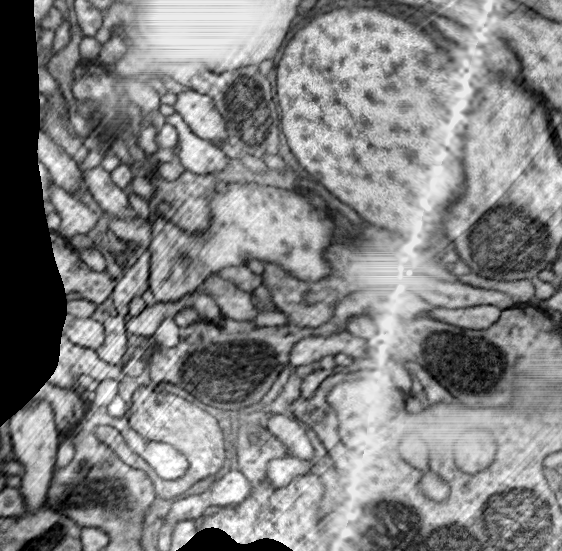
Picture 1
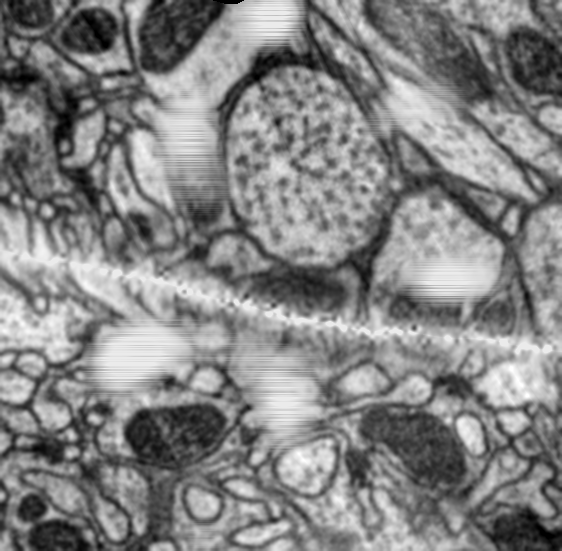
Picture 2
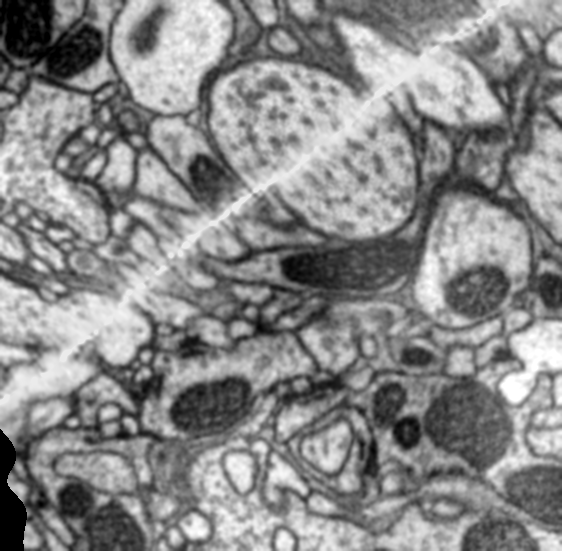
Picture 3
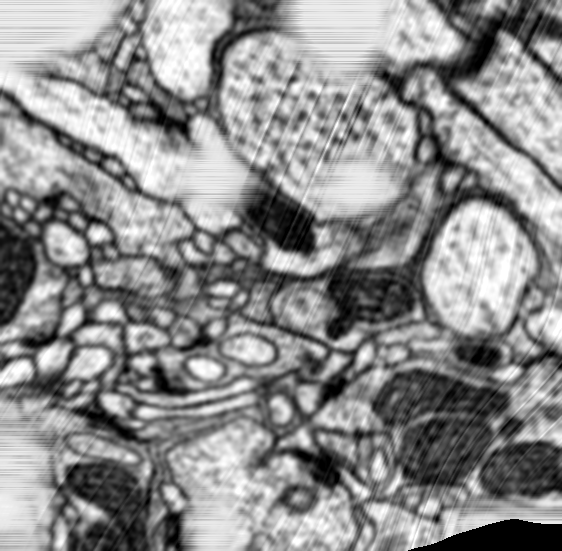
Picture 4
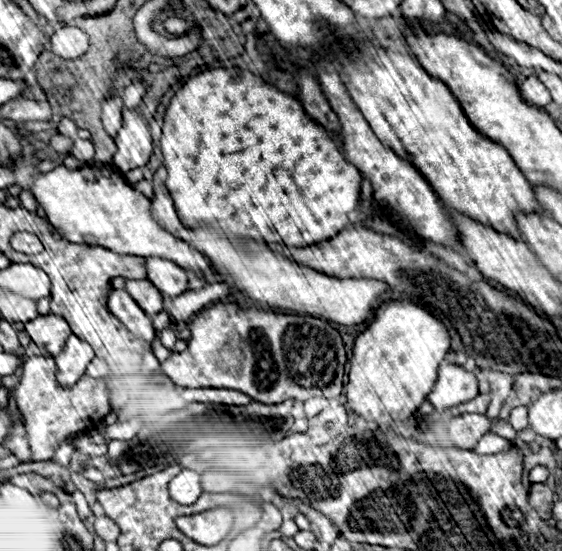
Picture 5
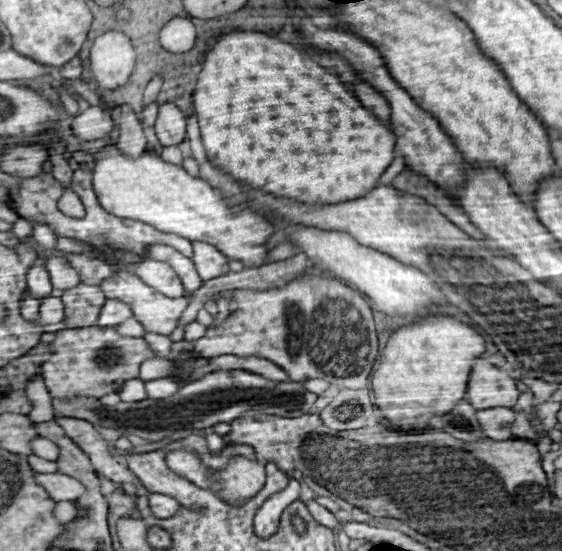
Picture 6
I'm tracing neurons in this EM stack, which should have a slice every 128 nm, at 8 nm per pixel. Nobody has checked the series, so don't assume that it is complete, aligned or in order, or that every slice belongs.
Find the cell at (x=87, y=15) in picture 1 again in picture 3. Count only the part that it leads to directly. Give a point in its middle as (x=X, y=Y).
(x=18, y=81)

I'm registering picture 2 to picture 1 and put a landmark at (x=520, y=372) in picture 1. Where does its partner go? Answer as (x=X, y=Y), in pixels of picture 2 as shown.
(x=456, y=442)

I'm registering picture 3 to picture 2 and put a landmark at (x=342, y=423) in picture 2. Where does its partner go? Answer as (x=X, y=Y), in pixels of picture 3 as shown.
(x=363, y=391)

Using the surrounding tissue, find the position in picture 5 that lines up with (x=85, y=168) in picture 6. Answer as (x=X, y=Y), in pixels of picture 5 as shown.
(x=39, y=198)

